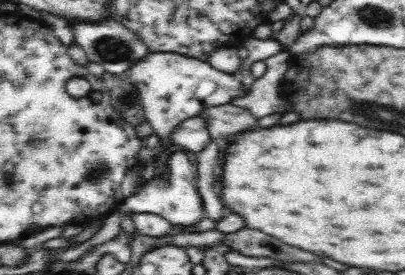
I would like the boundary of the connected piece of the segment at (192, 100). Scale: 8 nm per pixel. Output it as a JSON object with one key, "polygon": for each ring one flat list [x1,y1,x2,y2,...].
{"polygon":[[150,52,147,59,143,57,125,75,137,86,139,96,141,96,141,104,143,104,144,116,151,126,153,126,154,134,158,137,159,143,161,143,160,150,157,150,157,154,154,155,155,162,153,162,152,179,158,179,158,181,171,177,169,162,170,157,173,155,173,150,169,150,169,147,174,145,171,135,175,133,175,129,179,127,180,123,183,123,183,121,186,121,190,117,199,116,205,109,209,109,209,107,232,104,235,99,241,99,241,97,245,97,248,94,245,83,237,80,233,74,217,71,217,69,213,69,206,61,179,55,178,53]]}

